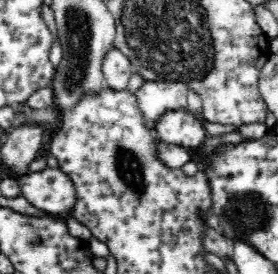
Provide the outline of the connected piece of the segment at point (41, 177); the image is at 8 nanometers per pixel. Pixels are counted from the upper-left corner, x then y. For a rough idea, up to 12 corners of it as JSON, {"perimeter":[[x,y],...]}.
{"perimeter":[[60,167],[17,177],[38,212],[65,218],[69,235],[91,230],[73,218],[75,183]]}

